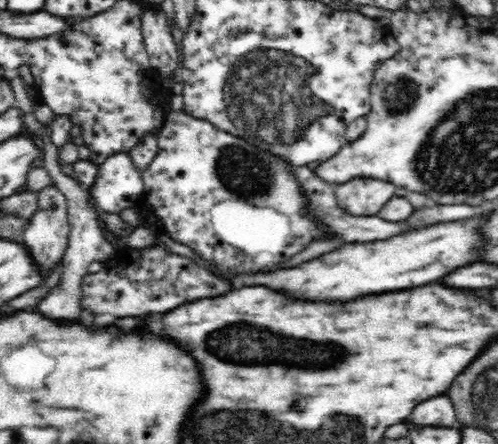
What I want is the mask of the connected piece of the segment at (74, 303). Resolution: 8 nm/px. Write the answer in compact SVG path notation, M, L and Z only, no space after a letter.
M49 147L46 149L45 165L43 166L51 180L52 184L59 188L64 194L67 202L67 215L70 223L70 244L66 250L66 256L62 258L62 278L56 288L50 290L50 294L42 300L42 306L38 306L38 312L42 312L50 320L58 322L76 322L80 318L80 286L82 286L82 276L86 274L86 268L94 260L106 260L112 252L114 246L106 244L100 222L97 219L94 207L88 201L88 189L78 180L65 175L60 169L60 164L56 160L55 152Z

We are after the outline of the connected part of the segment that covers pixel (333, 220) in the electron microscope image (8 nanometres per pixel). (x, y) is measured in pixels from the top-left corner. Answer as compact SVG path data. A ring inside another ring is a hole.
M294 166L292 170L294 170L294 176L298 178L302 190L306 190L306 194L308 194L310 208L312 208L314 216L320 222L324 222L336 236L342 236L346 242L374 242L374 240L386 240L386 238L392 238L392 236L408 232L406 222L386 222L377 214L374 216L350 216L342 207L338 208L336 195L334 195L335 185L326 182L326 179L320 180L320 177L316 176L308 166L300 166L300 168Z

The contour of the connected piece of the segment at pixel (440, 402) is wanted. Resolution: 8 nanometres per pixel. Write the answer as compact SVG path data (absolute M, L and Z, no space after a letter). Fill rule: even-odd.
M434 396L430 400L420 402L414 412L412 421L418 427L444 427L452 428L457 426L456 410L448 396Z

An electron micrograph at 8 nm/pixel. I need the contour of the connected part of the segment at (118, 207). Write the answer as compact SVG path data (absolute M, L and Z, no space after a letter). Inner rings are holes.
M112 153L97 169L89 194L104 212L120 213L125 208L136 207L144 190L144 181L129 153Z

